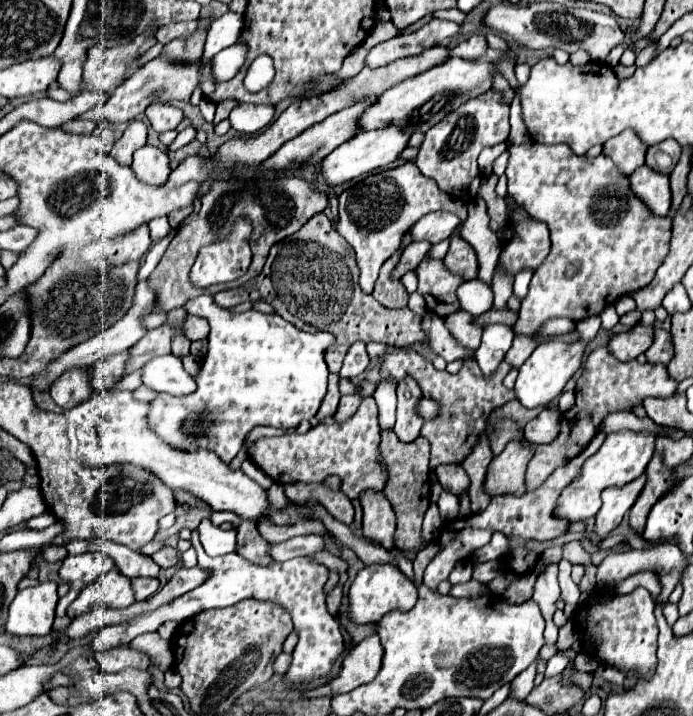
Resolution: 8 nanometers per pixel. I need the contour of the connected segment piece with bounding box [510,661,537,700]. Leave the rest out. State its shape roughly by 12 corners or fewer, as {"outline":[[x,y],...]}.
{"outline":[[537,662],[510,682],[510,698],[524,700],[535,687]]}

